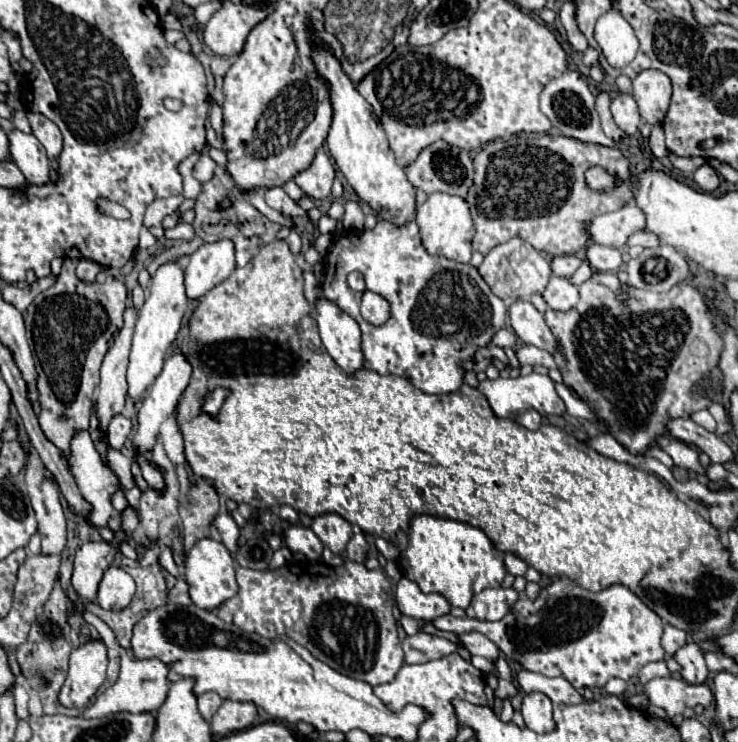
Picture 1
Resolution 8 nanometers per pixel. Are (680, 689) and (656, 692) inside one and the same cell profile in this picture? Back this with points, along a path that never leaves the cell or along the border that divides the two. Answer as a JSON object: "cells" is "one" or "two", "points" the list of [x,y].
{"cells":"one","points":[[663,697]]}

